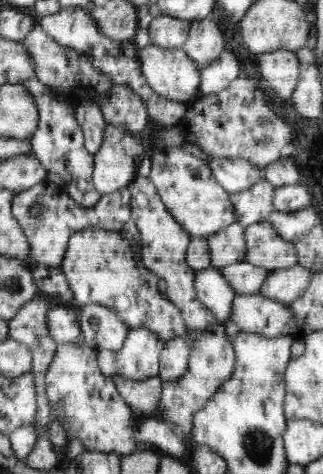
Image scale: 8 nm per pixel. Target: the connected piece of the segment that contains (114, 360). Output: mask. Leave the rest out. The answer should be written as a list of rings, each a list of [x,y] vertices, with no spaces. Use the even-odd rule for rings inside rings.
[[[130,328],[121,349],[98,352],[96,358],[105,378],[145,381],[159,377],[163,345],[151,330]]]

